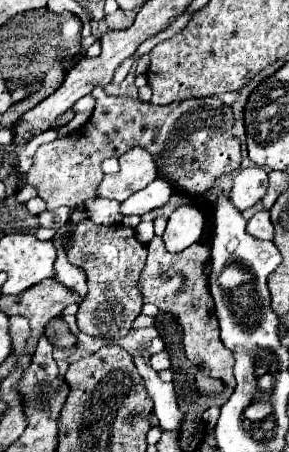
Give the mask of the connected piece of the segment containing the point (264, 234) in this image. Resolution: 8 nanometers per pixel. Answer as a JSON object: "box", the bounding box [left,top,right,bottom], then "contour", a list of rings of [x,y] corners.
{"box":[247,212,273,240],"contour":[[[257,212],[249,222],[247,222],[247,232],[259,240],[273,240],[273,224],[269,218],[269,212]]]}

